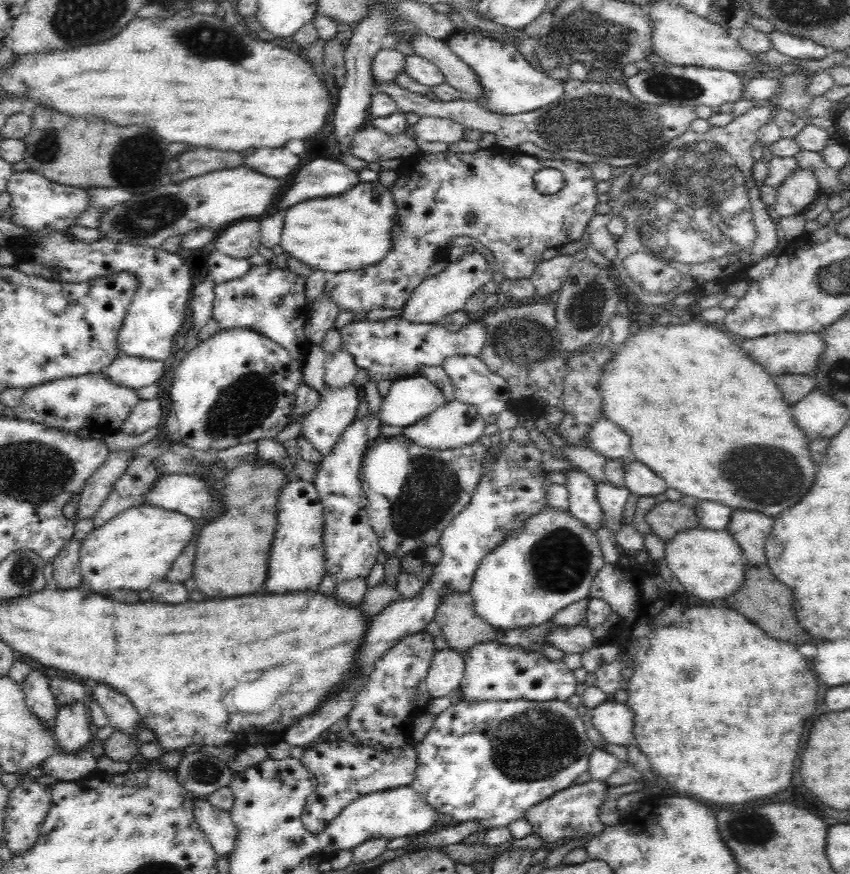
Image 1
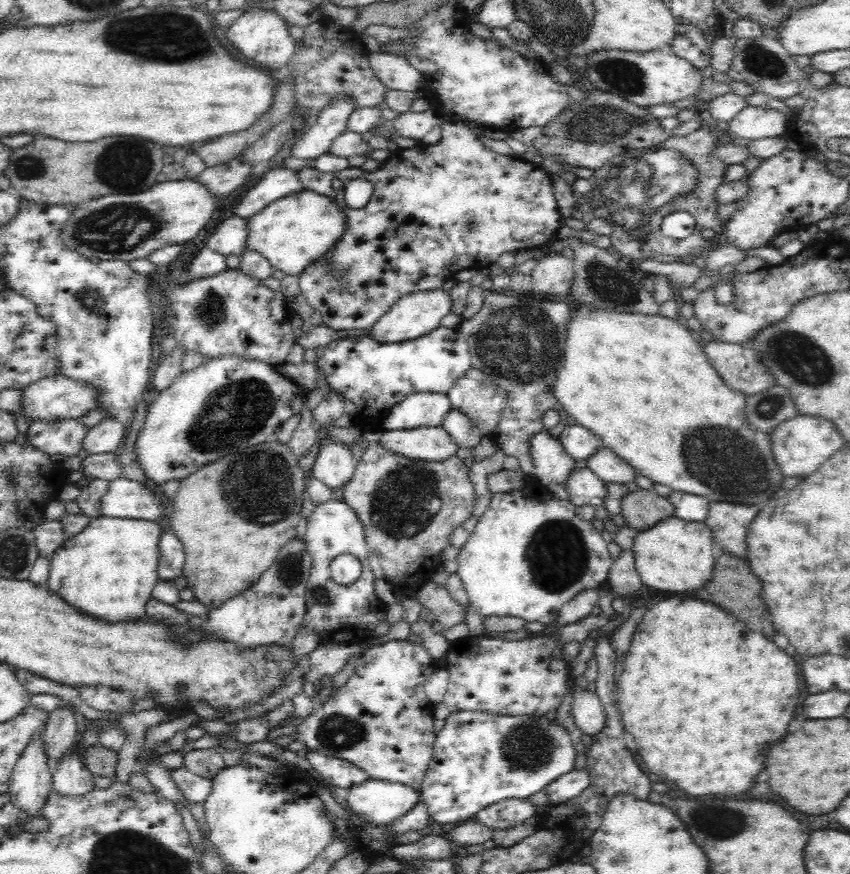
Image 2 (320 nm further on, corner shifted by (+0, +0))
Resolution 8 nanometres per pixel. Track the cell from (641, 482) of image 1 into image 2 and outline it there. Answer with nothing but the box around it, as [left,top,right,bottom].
[586,446,635,482]

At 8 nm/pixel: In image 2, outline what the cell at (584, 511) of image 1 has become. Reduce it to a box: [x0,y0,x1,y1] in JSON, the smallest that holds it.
[528,430,574,484]

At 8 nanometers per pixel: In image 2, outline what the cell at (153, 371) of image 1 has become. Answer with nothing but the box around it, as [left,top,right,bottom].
[10,374,99,426]

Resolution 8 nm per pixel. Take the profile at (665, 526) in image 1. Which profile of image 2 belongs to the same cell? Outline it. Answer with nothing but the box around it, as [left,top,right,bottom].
[620,489,674,531]

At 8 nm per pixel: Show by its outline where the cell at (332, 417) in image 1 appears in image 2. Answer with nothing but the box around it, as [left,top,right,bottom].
[312,440,357,488]

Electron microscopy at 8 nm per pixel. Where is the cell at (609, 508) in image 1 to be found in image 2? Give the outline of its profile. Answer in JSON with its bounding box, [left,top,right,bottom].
[563,467,604,506]

